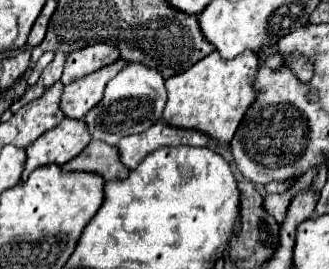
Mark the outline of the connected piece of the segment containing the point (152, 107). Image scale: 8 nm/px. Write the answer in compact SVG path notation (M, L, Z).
M126 63L122 71L106 85L104 97L98 107L92 107L84 123L90 131L90 137L96 141L104 141L108 145L116 145L122 137L142 133L152 127L162 117L162 109L166 105L166 87L162 75L144 63Z

